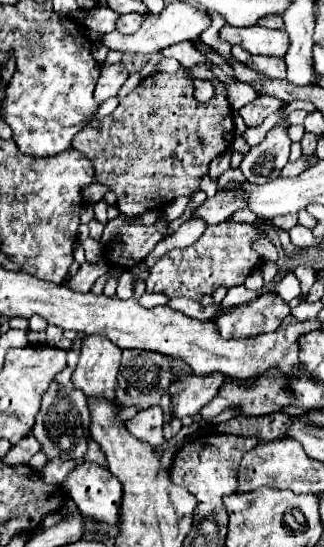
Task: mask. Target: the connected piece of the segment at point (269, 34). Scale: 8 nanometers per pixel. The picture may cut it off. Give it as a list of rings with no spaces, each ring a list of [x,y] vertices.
[[[225,24],[219,36],[231,46],[237,44],[251,54],[263,54],[263,56],[285,56],[291,44],[283,30],[269,30],[263,26],[231,28],[229,24]]]

